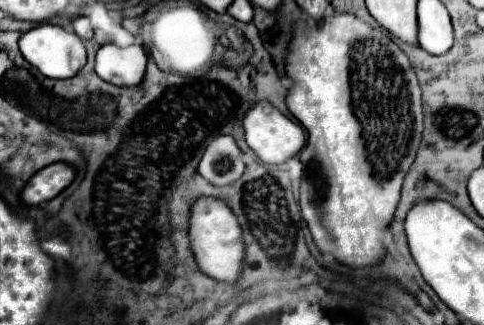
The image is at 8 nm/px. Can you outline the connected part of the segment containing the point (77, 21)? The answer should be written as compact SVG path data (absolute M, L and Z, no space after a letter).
M77 16L71 20L71 26L73 26L73 32L83 38L83 40L89 40L93 36L93 28L89 24L89 18L87 16Z

